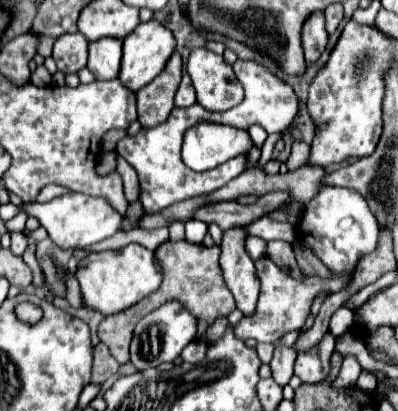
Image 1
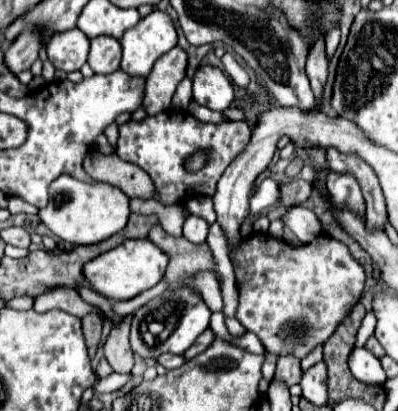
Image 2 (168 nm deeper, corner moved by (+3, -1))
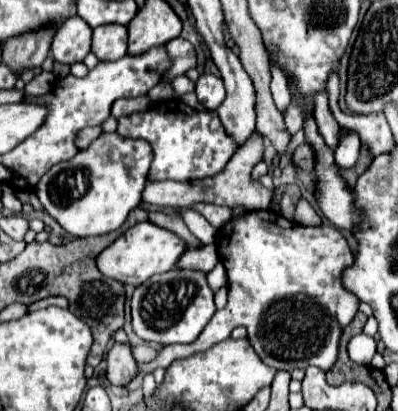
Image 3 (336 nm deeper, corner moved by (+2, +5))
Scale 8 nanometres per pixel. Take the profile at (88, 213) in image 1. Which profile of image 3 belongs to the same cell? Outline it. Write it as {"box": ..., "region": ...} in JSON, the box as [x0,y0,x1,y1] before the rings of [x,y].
{"box":[36,132,152,236],"region":[[[102,132],[86,150],[72,160],[54,164],[38,182],[36,196],[44,210],[72,236],[102,236],[118,230],[130,210],[142,200],[144,182],[152,162],[152,148],[146,140],[126,140],[120,134]]]}

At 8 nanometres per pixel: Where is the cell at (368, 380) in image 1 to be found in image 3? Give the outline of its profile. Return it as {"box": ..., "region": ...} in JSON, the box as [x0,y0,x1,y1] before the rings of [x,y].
{"box":[348,334,376,366],"region":[[[358,334],[348,342],[348,356],[352,362],[358,362],[362,366],[368,366],[376,354],[376,342],[374,338],[366,334]]]}

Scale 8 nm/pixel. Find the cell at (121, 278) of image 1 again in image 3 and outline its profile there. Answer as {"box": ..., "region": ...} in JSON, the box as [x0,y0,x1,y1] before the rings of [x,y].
{"box":[96,222,186,288],"region":[[[140,222],[132,228],[128,228],[126,236],[120,236],[106,250],[102,250],[96,258],[96,264],[98,264],[98,270],[106,278],[114,278],[122,284],[130,284],[136,288],[142,282],[146,282],[146,278],[152,278],[154,274],[162,274],[162,272],[170,270],[184,250],[186,250],[186,246],[184,246],[182,238],[178,238],[176,234],[162,230],[162,228],[154,226],[152,222]]]}

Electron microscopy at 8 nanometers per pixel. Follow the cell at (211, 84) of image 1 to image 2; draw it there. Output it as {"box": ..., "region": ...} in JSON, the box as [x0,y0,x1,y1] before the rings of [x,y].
{"box":[193,66,233,110],"region":[[[201,66],[193,78],[193,98],[209,110],[225,110],[233,102],[233,84],[215,66]]]}

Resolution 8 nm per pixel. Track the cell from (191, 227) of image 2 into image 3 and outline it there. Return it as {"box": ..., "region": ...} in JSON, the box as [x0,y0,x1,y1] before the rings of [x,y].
{"box":[182,210,216,244],"region":[[[186,210],[186,212],[182,214],[182,218],[184,218],[186,226],[190,228],[190,232],[192,232],[200,242],[204,242],[204,244],[212,244],[212,242],[214,242],[216,228],[214,228],[202,214],[198,214],[198,212],[194,212],[194,210]]]}

